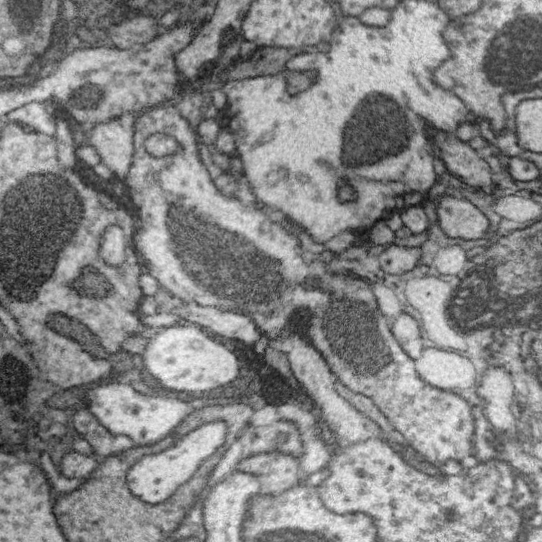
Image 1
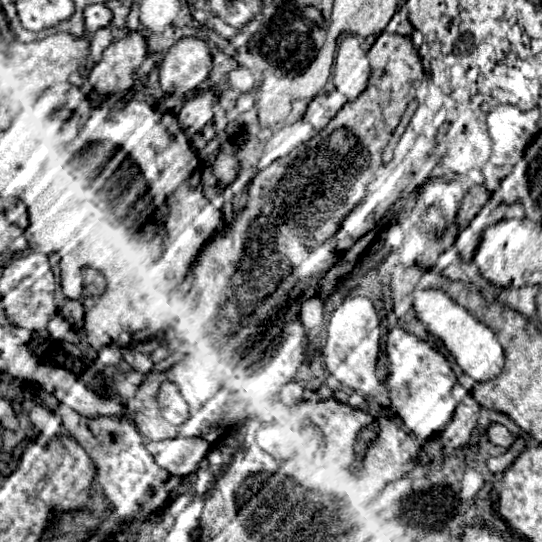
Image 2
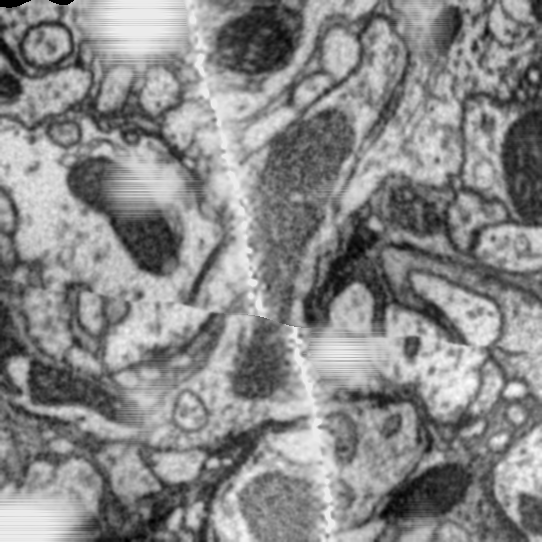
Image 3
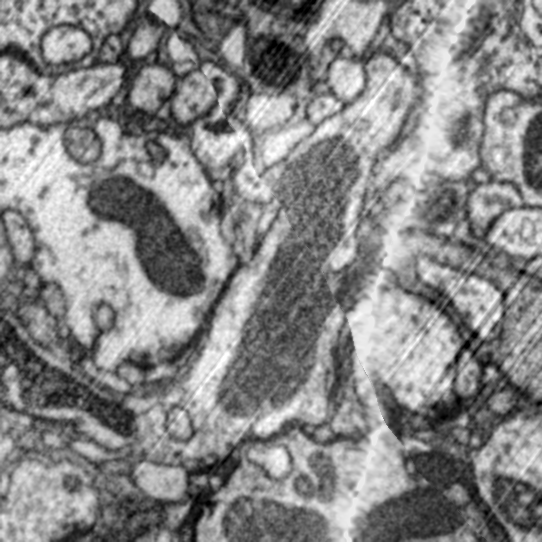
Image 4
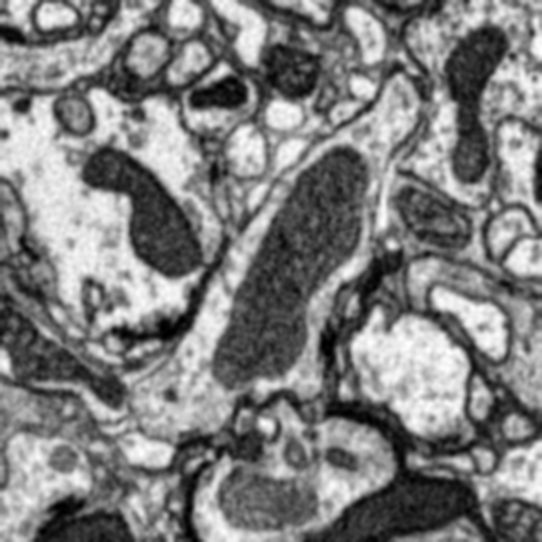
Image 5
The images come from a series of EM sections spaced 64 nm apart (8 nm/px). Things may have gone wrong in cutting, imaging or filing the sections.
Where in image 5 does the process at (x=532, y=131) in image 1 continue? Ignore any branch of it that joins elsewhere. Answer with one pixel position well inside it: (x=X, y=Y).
(x=51, y=17)

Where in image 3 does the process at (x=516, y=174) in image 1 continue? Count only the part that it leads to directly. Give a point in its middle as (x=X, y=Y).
(x=86, y=53)

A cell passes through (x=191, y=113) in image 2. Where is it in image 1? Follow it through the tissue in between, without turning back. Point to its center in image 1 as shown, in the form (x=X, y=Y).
(x=414, y=218)

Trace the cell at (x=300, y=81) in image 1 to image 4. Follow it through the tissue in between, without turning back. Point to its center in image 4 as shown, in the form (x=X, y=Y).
(x=104, y=319)

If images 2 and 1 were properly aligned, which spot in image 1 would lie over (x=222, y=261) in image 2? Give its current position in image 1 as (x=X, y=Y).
(x=286, y=243)

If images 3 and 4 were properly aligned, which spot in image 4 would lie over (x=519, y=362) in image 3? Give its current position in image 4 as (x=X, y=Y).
(x=490, y=350)

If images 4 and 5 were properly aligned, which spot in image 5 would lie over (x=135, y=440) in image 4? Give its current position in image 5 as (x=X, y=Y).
(x=127, y=413)

